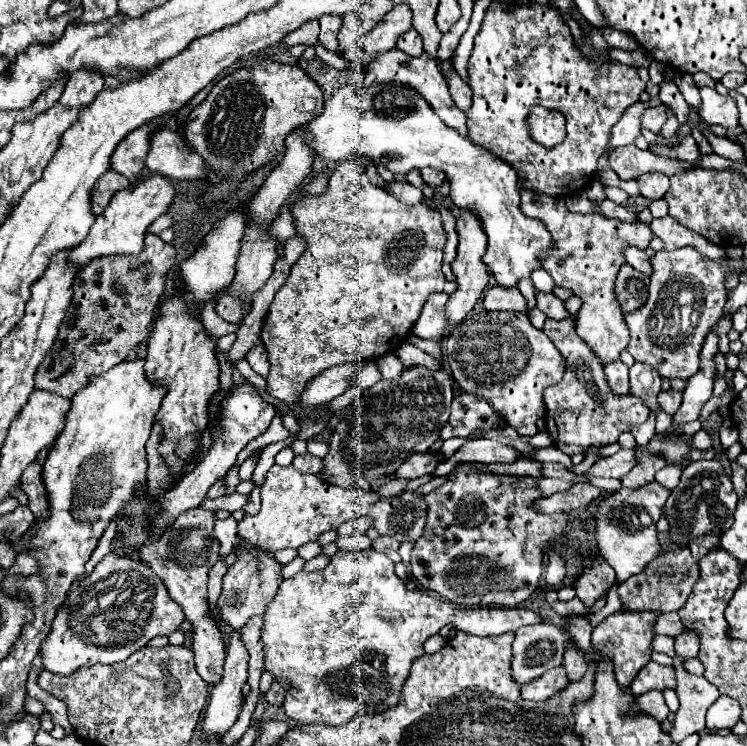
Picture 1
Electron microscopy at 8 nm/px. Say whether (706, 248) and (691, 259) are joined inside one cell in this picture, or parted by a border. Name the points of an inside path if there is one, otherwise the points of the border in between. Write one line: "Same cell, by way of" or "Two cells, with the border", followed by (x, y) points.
Two cells, with the border (664, 251), (672, 252), (685, 246), (692, 246), (703, 256), (727, 268)

